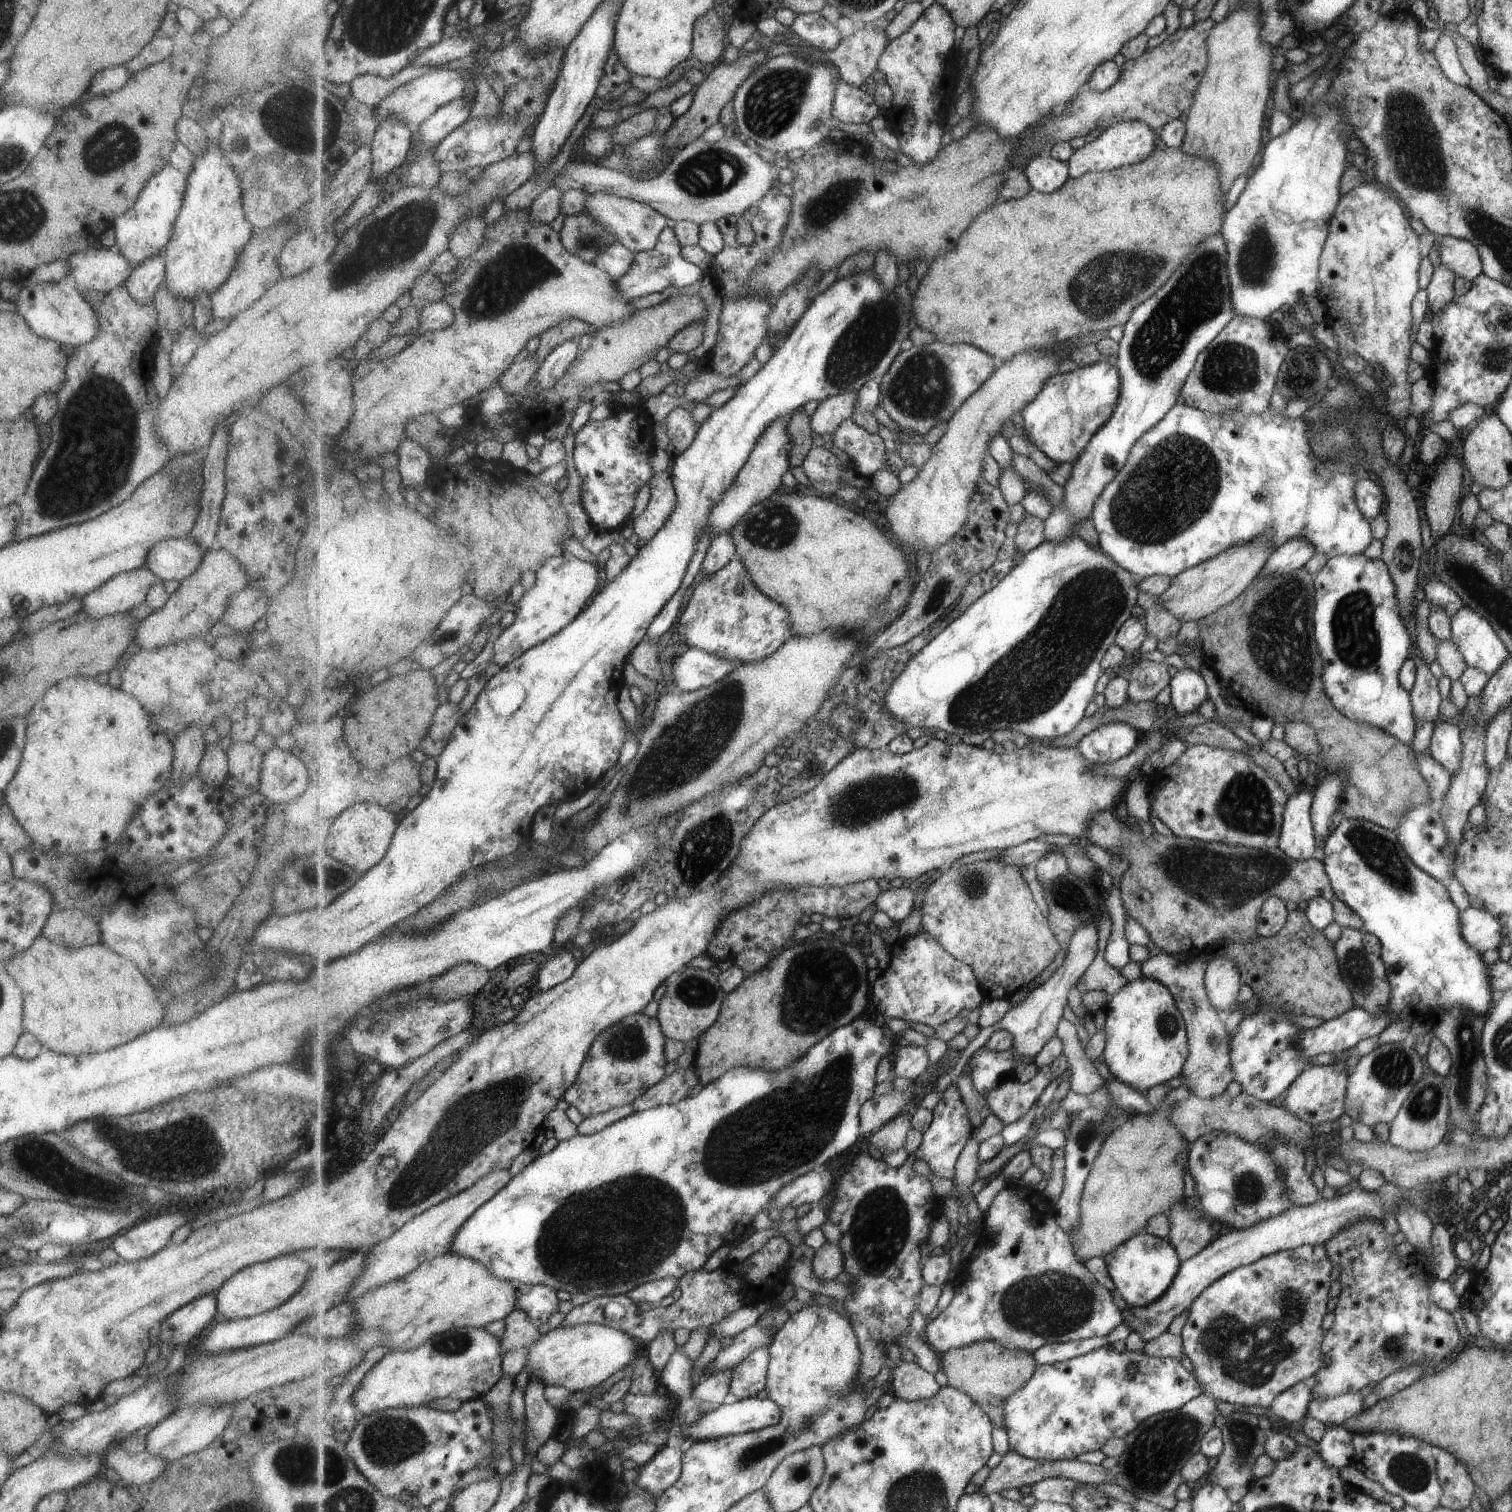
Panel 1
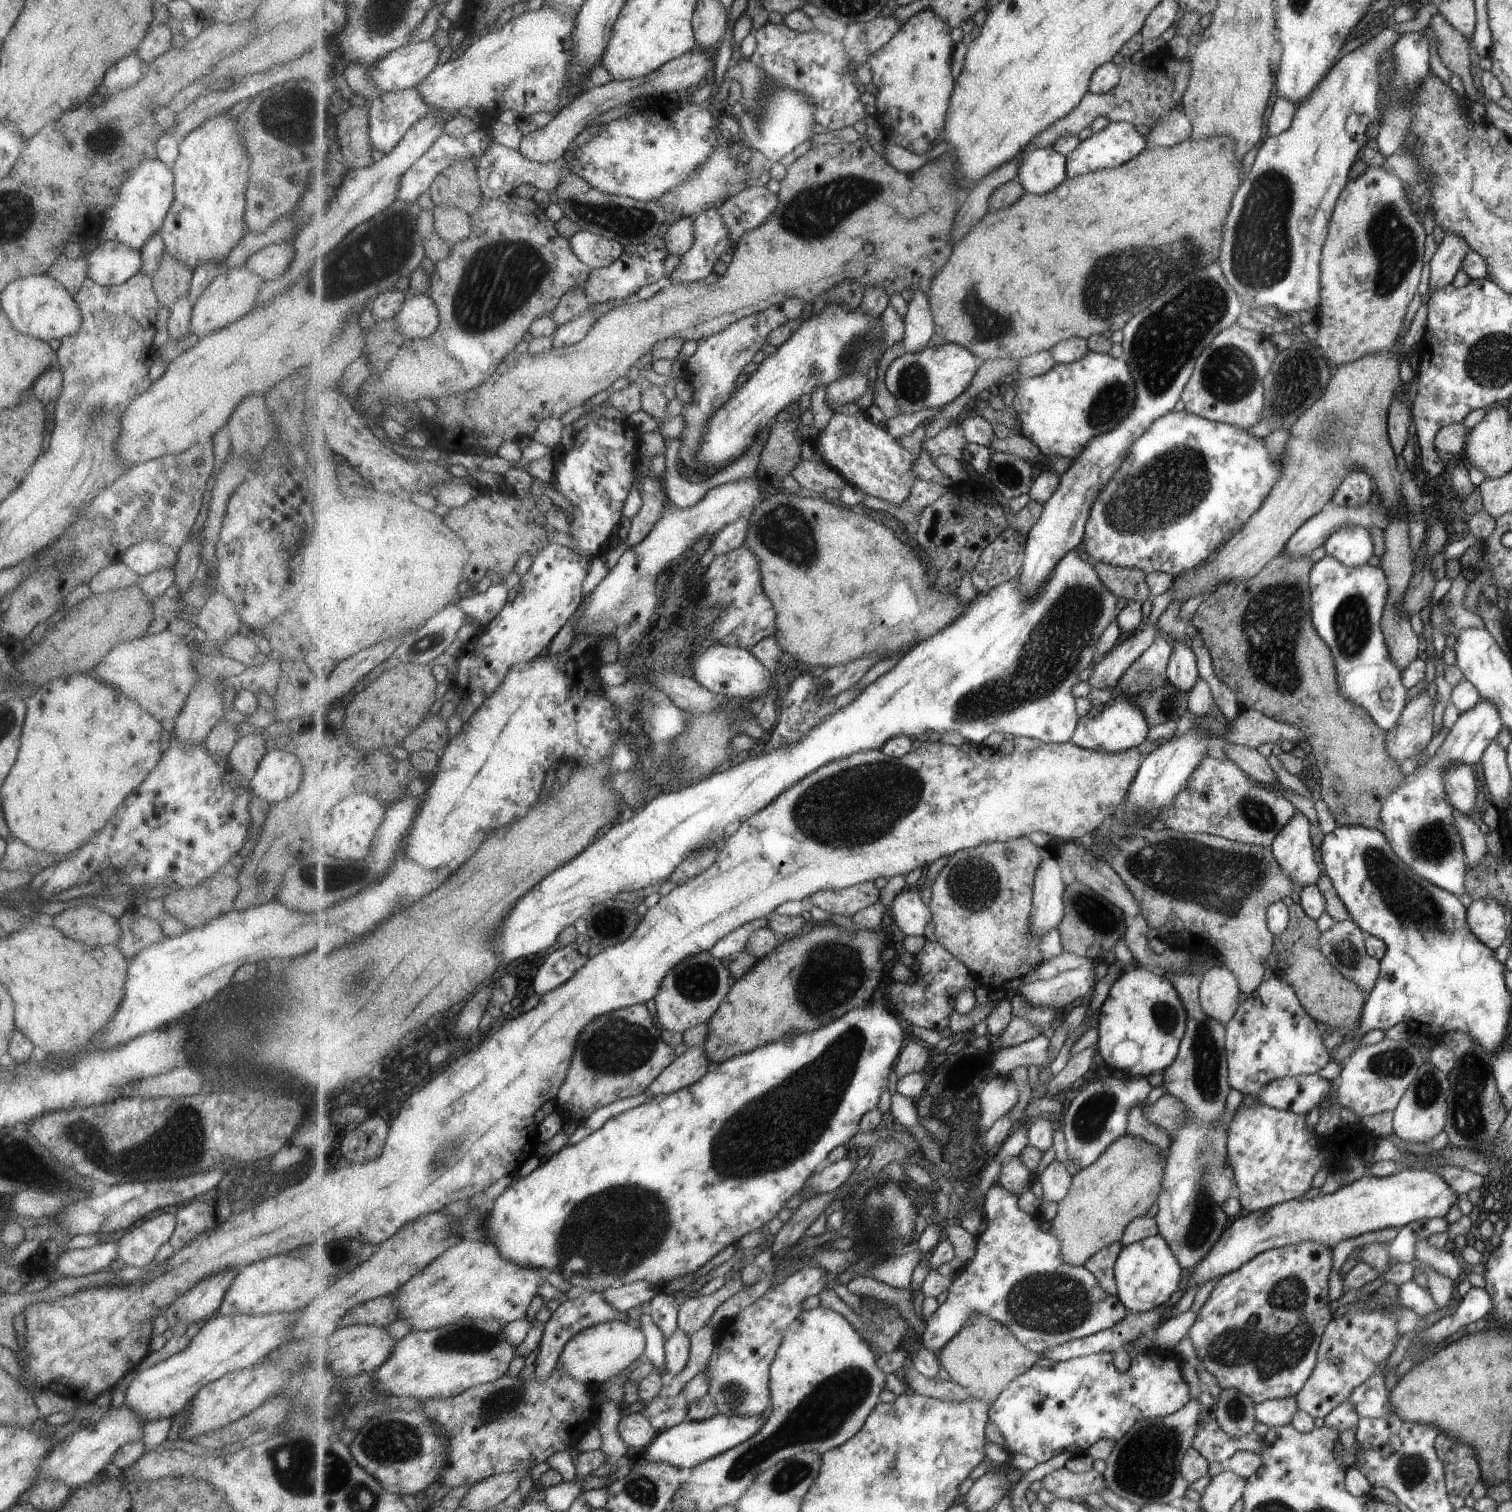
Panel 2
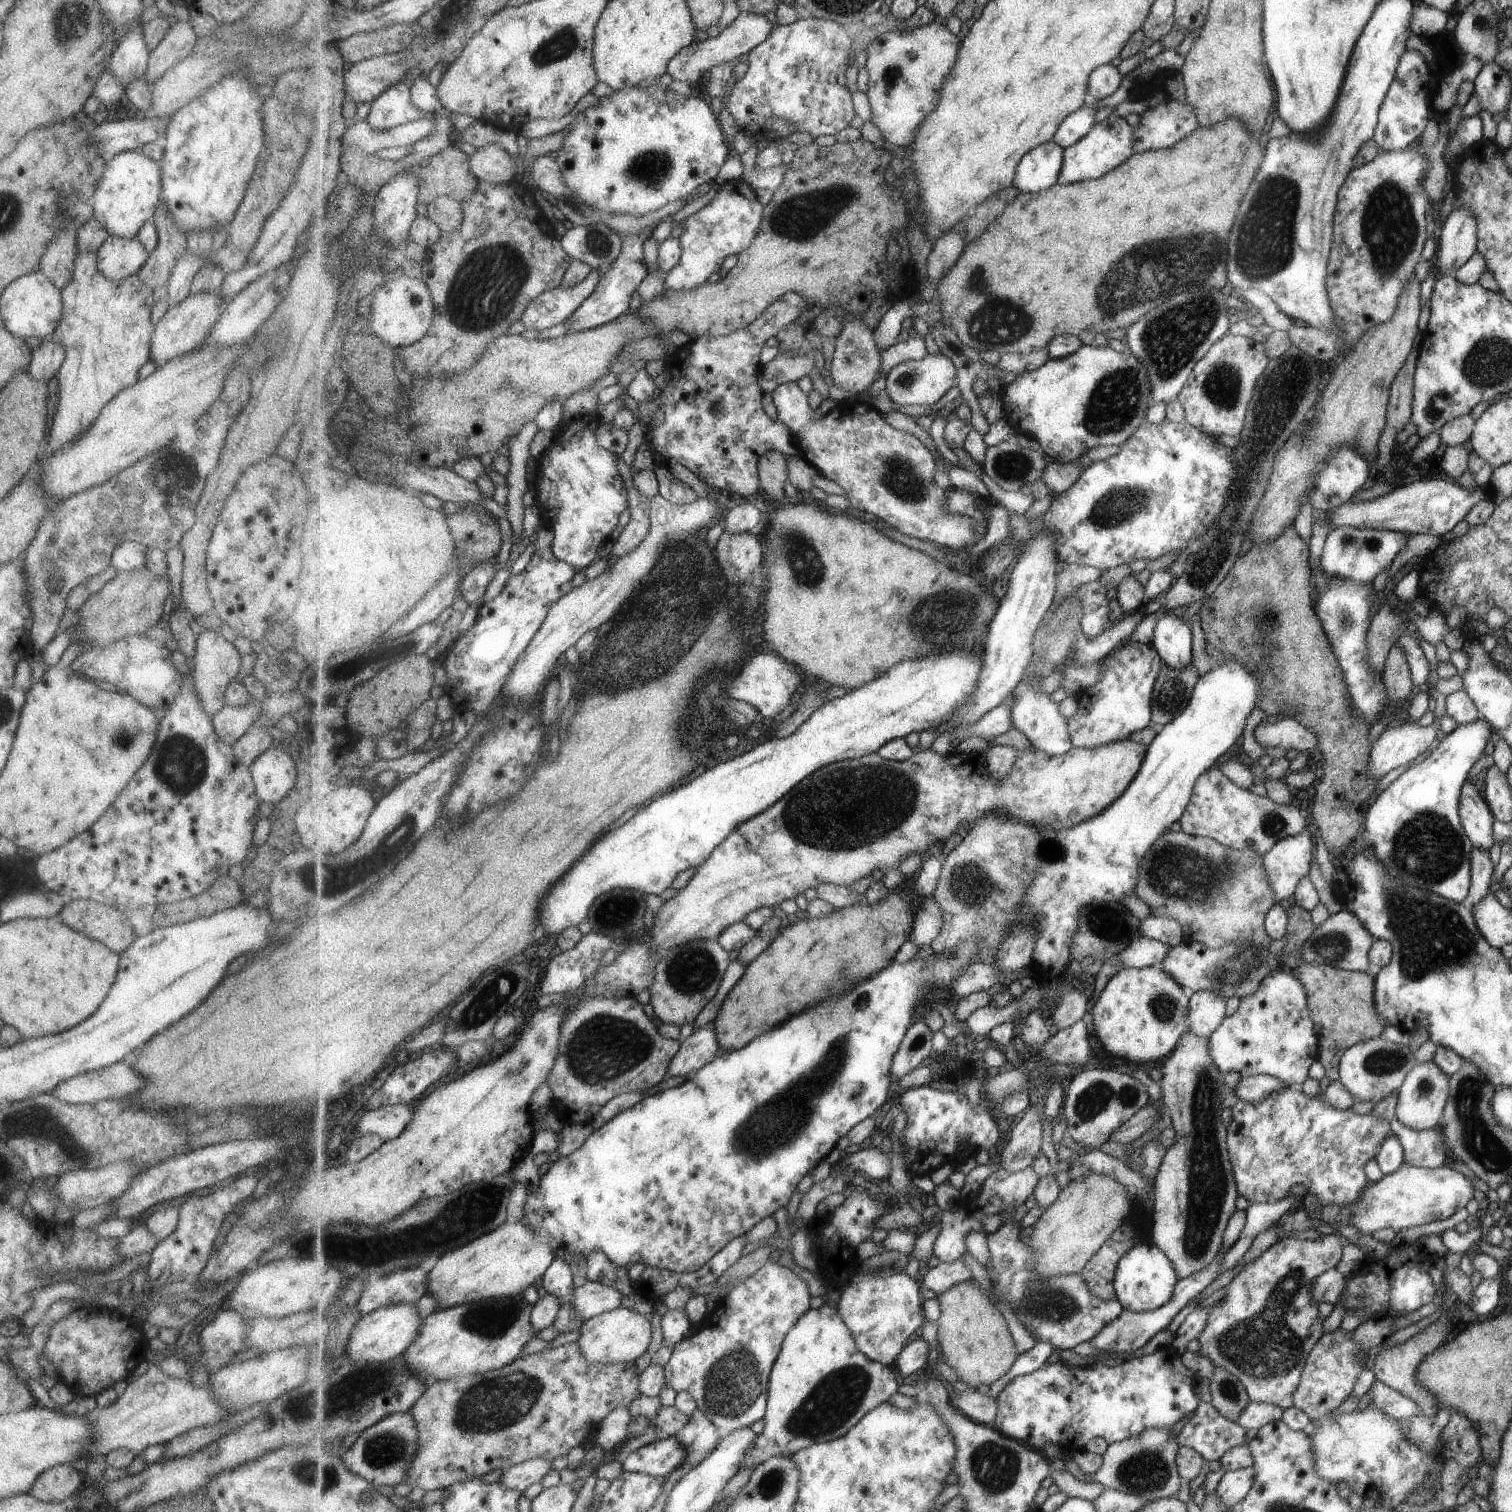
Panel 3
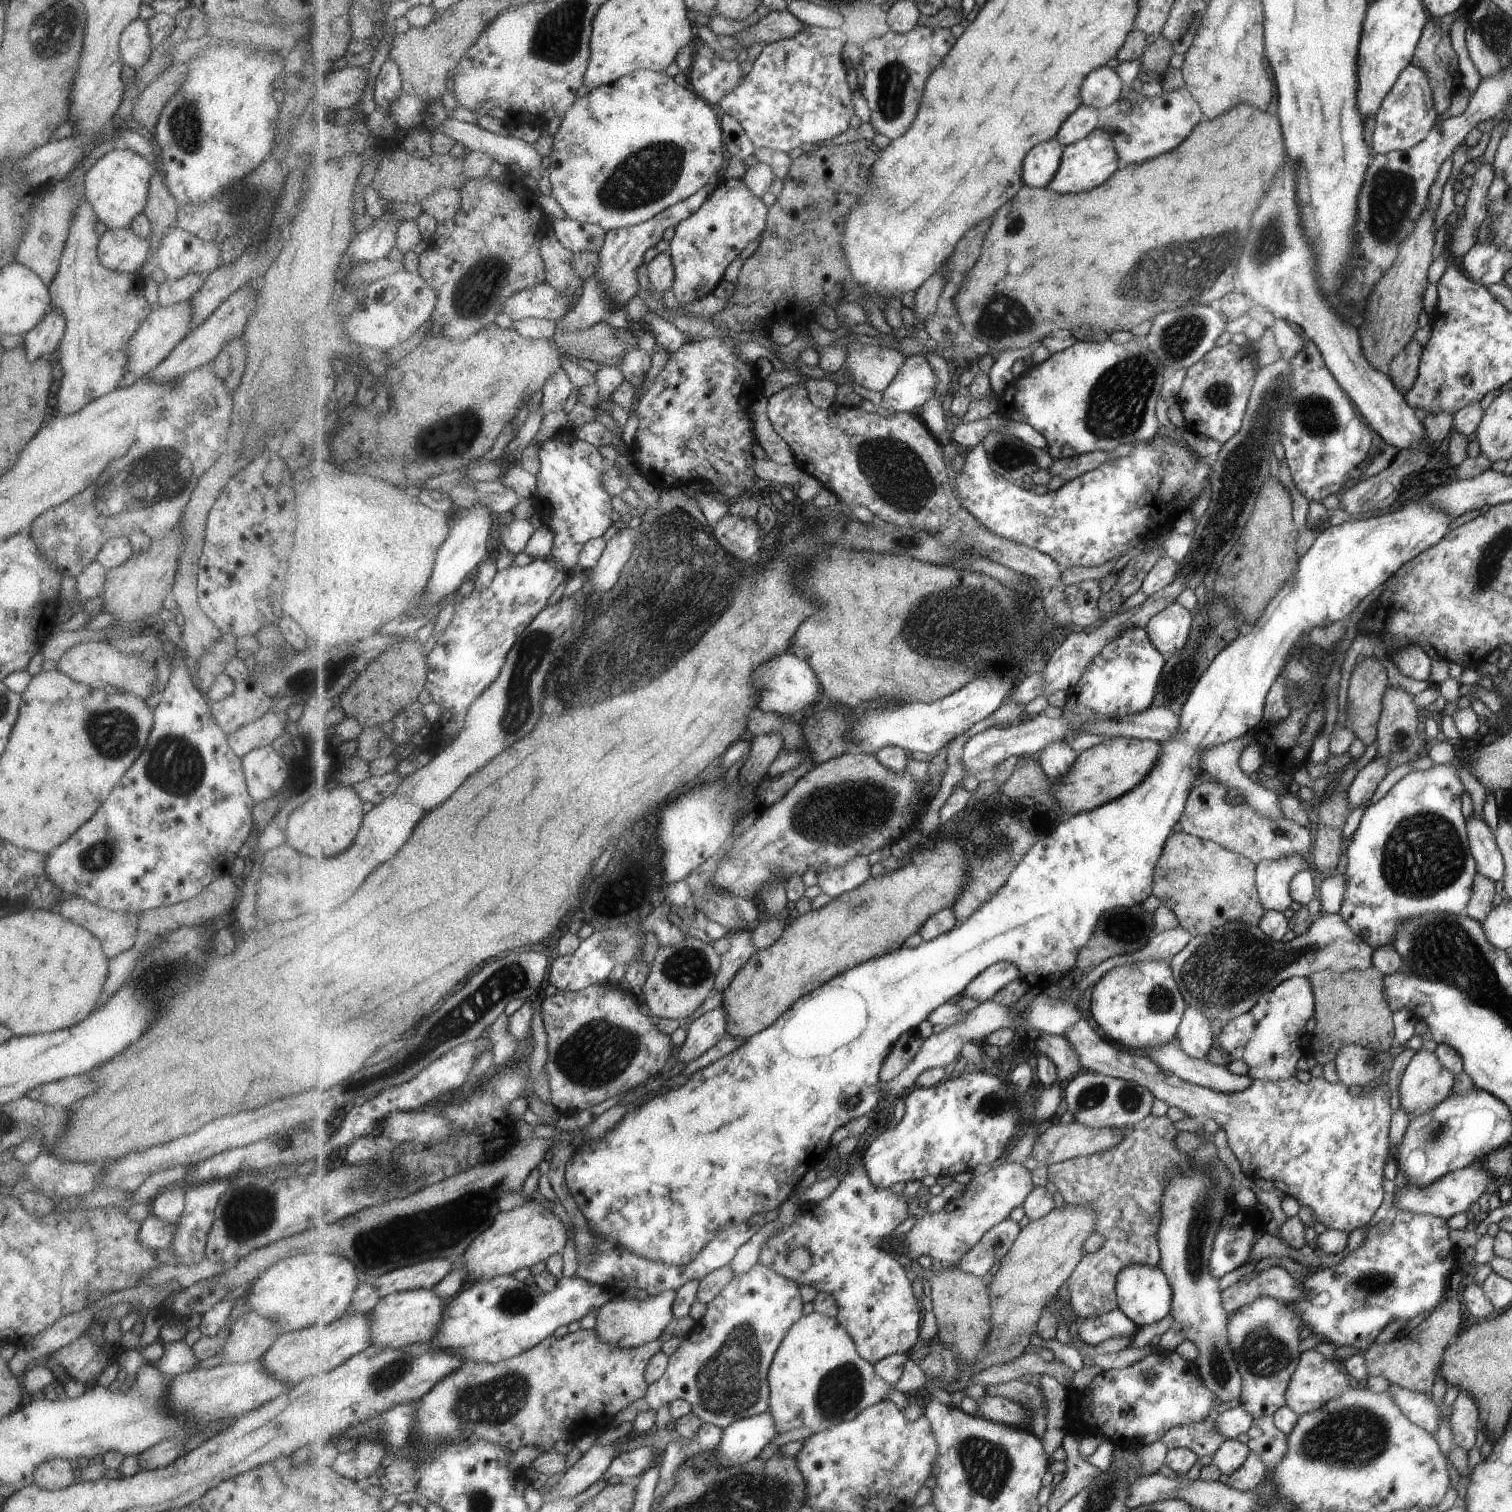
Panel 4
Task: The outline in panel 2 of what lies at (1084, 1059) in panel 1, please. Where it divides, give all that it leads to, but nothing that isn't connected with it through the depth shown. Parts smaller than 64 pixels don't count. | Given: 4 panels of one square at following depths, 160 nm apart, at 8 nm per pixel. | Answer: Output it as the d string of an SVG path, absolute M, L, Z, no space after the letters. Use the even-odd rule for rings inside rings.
M1132 1106L1127 1111L1126 1132L1158 1146L1163 1156L1166 1156L1171 1137L1168 1132L1157 1128L1153 1123L1141 1116L1141 1106Z

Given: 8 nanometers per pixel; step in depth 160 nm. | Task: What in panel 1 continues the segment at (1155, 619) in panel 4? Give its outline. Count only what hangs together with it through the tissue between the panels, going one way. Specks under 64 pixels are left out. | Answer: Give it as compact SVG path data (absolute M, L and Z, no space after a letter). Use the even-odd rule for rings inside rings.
M1180 669L1168 682L1170 702L1177 716L1197 713L1197 708L1208 698L1204 678L1192 669Z

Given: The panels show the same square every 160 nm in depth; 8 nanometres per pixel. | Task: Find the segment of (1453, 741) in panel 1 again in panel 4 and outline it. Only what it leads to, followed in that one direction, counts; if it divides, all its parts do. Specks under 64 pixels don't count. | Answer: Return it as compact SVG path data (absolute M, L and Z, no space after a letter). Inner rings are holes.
M1474 813L1467 817L1466 825L1471 856L1475 859L1478 876L1485 876L1496 883L1503 877L1504 864L1494 832Z

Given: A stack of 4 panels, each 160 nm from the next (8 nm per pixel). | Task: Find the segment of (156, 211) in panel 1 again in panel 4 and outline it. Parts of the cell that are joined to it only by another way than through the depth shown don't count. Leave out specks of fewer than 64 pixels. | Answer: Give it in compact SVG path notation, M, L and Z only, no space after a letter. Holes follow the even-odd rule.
M118 147L91 164L83 174L84 198L91 206L96 220L107 229L128 228L133 216L145 208L147 186L153 173L152 162L131 150Z

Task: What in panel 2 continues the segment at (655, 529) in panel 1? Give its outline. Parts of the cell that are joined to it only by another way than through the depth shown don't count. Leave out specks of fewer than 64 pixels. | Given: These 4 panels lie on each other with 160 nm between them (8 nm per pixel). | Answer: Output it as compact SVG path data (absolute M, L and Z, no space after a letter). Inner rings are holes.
M647 475L641 479L641 482L642 489L639 493L642 498L642 506L631 519L629 533L624 540L631 547L647 538L654 524L662 517L664 508L670 503L661 480Z

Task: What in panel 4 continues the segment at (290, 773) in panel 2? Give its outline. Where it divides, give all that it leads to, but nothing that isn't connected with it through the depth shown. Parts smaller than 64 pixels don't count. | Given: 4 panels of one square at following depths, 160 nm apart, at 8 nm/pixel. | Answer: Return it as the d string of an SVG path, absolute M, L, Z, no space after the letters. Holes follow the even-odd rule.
M271 745L249 751L240 761L246 789L256 803L275 796L285 786L291 770Z

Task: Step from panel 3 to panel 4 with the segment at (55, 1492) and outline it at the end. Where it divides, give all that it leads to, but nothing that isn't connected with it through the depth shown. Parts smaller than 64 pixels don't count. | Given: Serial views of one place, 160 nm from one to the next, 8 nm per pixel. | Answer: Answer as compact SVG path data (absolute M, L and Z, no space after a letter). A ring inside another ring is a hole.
M51 1458L43 1460L41 1464L35 1466L32 1480L39 1488L45 1490L59 1490L75 1483L75 1474L73 1474L74 1463L61 1458Z

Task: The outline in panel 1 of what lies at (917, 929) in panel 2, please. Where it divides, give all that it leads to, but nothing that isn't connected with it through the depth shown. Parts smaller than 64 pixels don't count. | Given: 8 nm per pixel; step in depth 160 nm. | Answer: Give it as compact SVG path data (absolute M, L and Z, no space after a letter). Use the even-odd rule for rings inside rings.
M891 887L879 895L877 910L889 915L895 922L903 922L915 909L915 892L911 888Z

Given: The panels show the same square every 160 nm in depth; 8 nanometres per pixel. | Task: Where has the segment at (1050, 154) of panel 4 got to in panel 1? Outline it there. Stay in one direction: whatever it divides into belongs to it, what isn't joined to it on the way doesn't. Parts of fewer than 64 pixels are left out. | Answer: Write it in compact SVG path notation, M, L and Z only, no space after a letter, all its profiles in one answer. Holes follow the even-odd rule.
M1049 154L1033 158L1024 171L1031 181L1032 188L1039 192L1055 192L1072 178L1070 162L1060 161Z

